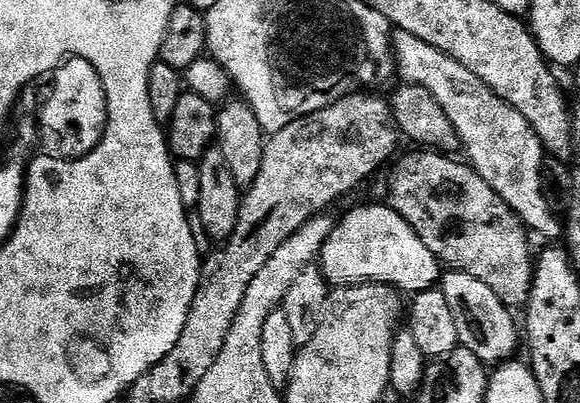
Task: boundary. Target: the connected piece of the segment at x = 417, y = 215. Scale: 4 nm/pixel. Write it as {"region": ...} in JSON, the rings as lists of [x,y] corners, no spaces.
{"region":[[[436,150],[413,151],[417,152],[396,161],[397,173],[389,188],[388,203],[423,238],[423,246],[442,265],[479,278],[510,310],[524,309],[535,267],[535,252],[529,249],[531,236],[525,225],[468,163],[460,164],[452,155]]]}

